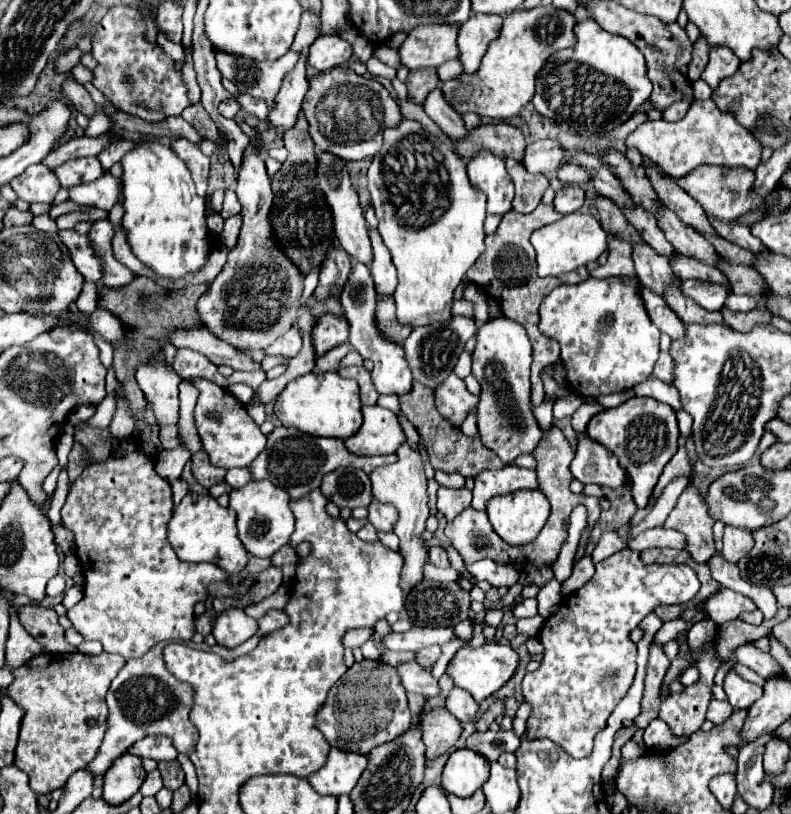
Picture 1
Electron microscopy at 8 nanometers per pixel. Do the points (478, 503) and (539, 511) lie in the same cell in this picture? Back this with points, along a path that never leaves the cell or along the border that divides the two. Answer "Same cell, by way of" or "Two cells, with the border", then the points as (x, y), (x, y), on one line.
Two cells, with the border (486, 510), (487, 503), (493, 497), (505, 496), (514, 493), (515, 491), (520, 491), (521, 489), (538, 489)

